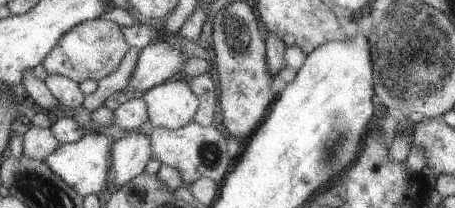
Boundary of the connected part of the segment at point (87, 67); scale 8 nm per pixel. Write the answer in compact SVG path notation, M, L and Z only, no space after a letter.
M88 20L88 22L72 28L60 40L60 44L56 44L56 48L48 54L48 58L44 60L42 66L46 68L48 74L66 76L78 84L84 80L100 82L102 78L106 78L120 66L120 62L128 50L130 50L130 44L126 42L126 36L124 36L124 32L120 32L118 24L114 24L110 20Z

